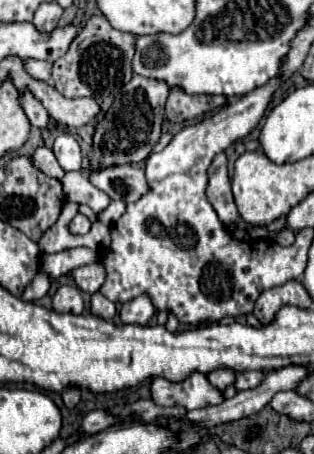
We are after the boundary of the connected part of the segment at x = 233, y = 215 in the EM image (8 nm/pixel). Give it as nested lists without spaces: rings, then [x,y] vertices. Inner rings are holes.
[[[218,153],[214,161],[208,167],[208,187],[206,195],[214,211],[218,213],[220,221],[224,225],[234,223],[240,215],[236,211],[234,199],[232,199],[232,189],[230,189],[230,179],[228,179],[228,169],[226,169],[226,155]]]

